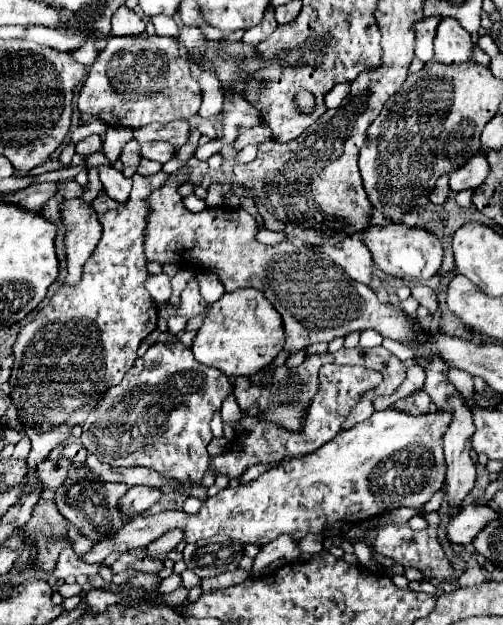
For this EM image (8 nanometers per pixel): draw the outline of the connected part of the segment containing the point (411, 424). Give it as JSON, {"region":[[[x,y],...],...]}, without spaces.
{"region":[[[389,408],[387,412],[375,412],[365,422],[355,424],[353,428],[337,434],[327,446],[321,446],[315,454],[303,458],[291,458],[281,462],[279,466],[263,472],[257,480],[247,486],[225,488],[217,496],[207,498],[197,514],[187,514],[183,510],[165,510],[159,514],[137,514],[115,534],[115,538],[107,542],[95,542],[93,550],[83,558],[85,562],[103,562],[113,550],[127,552],[133,548],[143,548],[147,542],[163,536],[167,530],[179,528],[183,530],[185,542],[197,542],[201,538],[211,538],[215,534],[225,534],[231,540],[239,540],[241,544],[265,546],[273,542],[281,534],[289,534],[295,540],[301,540],[305,534],[321,534],[333,522],[361,524],[373,516],[381,516],[383,512],[391,512],[399,506],[407,506],[413,510],[421,510],[431,496],[441,490],[445,484],[445,454],[441,436],[447,430],[447,414],[427,414],[427,416],[407,416],[399,410]]]}

